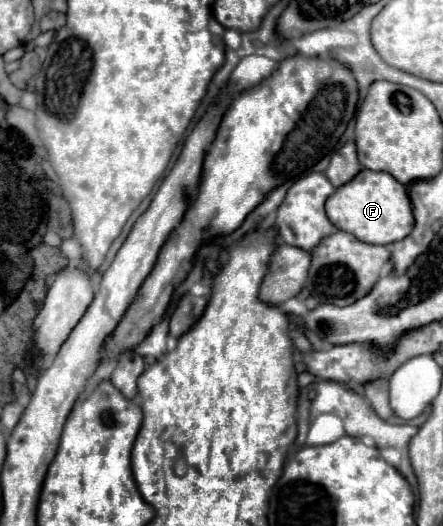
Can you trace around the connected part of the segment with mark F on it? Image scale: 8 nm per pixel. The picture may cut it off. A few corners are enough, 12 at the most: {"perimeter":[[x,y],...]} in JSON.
{"perimeter":[[362,169],[326,201],[338,229],[372,245],[414,229],[406,187]]}

